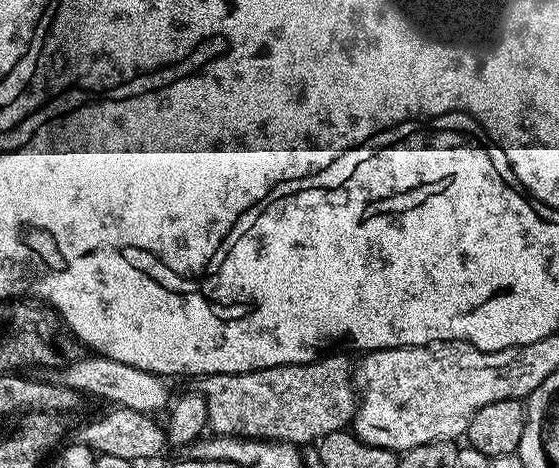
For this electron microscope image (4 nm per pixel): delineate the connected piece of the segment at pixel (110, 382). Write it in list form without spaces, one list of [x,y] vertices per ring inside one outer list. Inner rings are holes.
[[[95,353],[88,355],[86,359],[76,359],[73,363],[65,362],[59,369],[49,370],[46,375],[47,382],[69,387],[81,396],[93,395],[96,399],[105,399],[108,405],[137,410],[138,413],[149,416],[162,410],[164,406],[163,411],[169,406],[169,380],[165,376],[143,371],[122,361],[107,359],[104,355]]]

